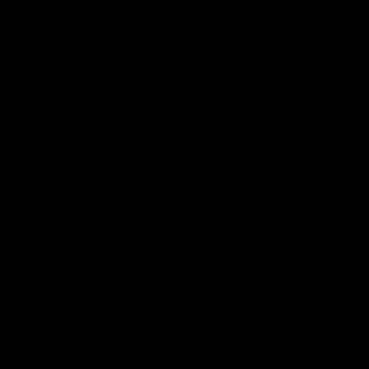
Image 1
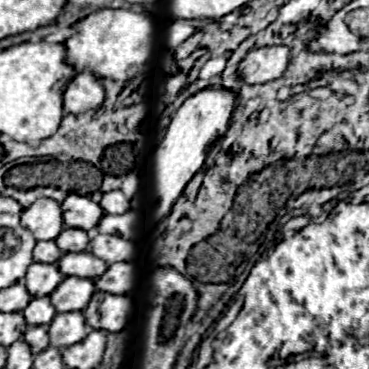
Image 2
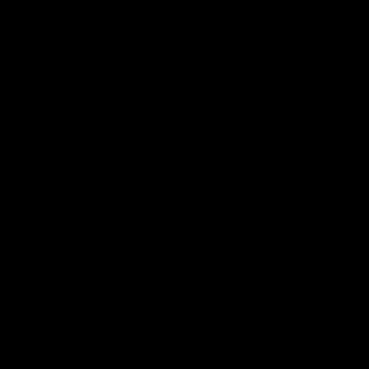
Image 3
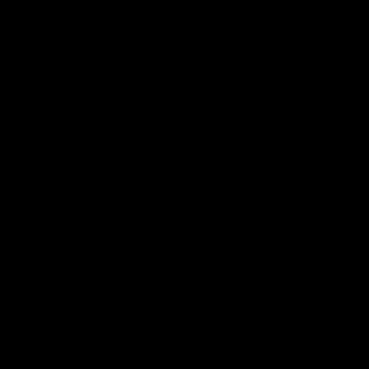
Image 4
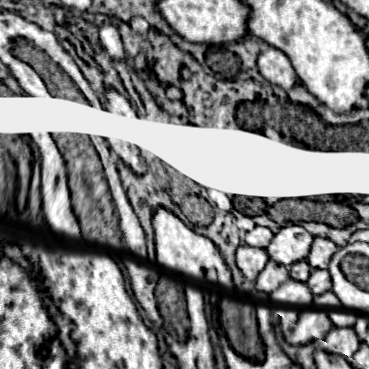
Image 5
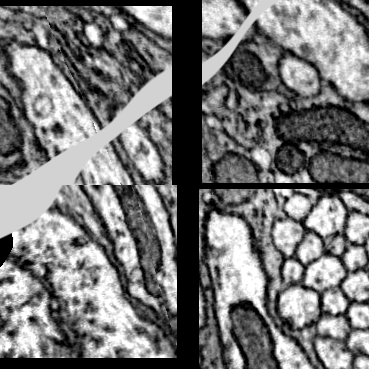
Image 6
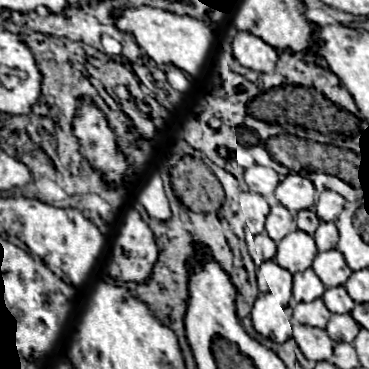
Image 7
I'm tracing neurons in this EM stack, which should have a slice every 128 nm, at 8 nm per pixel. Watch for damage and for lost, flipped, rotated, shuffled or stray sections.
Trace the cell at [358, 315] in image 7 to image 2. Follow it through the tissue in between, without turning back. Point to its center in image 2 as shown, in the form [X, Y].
[0, 329]

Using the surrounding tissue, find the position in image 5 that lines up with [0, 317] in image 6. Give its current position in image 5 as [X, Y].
[15, 315]

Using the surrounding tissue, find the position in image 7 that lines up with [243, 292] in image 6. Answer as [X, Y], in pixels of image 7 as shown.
[216, 296]

